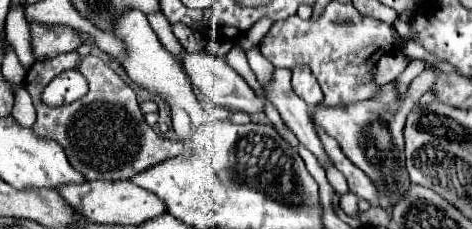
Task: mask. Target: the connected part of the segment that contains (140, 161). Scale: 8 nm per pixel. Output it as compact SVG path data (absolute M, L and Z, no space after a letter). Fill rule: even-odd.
M77 51L75 53L63 53L63 55L57 55L57 57L51 57L51 59L45 59L45 61L35 61L29 69L27 69L27 75L25 75L25 87L27 91L31 93L33 97L33 103L35 103L35 109L37 109L37 121L33 125L33 129L43 135L43 137L49 137L49 139L55 139L67 153L67 159L69 163L73 165L73 169L77 169L87 181L91 179L105 179L105 181L115 181L115 179L129 179L133 177L135 173L139 173L141 169L149 169L151 165L163 161L163 159L171 159L171 157L177 157L177 155L183 155L185 147L181 141L171 141L171 139L165 139L161 135L157 135L143 119L141 111L139 111L139 105L137 105L137 99L135 99L135 93L133 89L113 71L109 69L109 65L105 65L99 57L93 57L93 55L87 55L87 57L81 57ZM65 69L77 69L81 71L81 75L89 81L89 91L87 95L83 95L79 101L73 101L69 105L61 105L61 107L53 107L49 109L49 105L45 105L41 101L41 93L43 89L47 87L47 83L59 75L61 71Z

